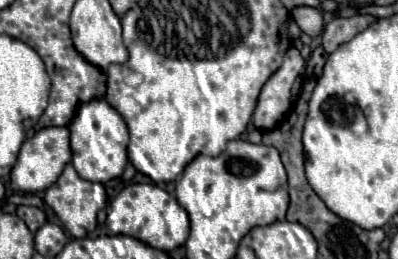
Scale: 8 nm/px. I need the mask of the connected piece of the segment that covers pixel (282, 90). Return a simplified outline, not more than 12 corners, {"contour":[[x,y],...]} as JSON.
{"contour":[[296,48],[260,92],[252,124],[272,130],[290,110],[292,84],[304,68]]}

